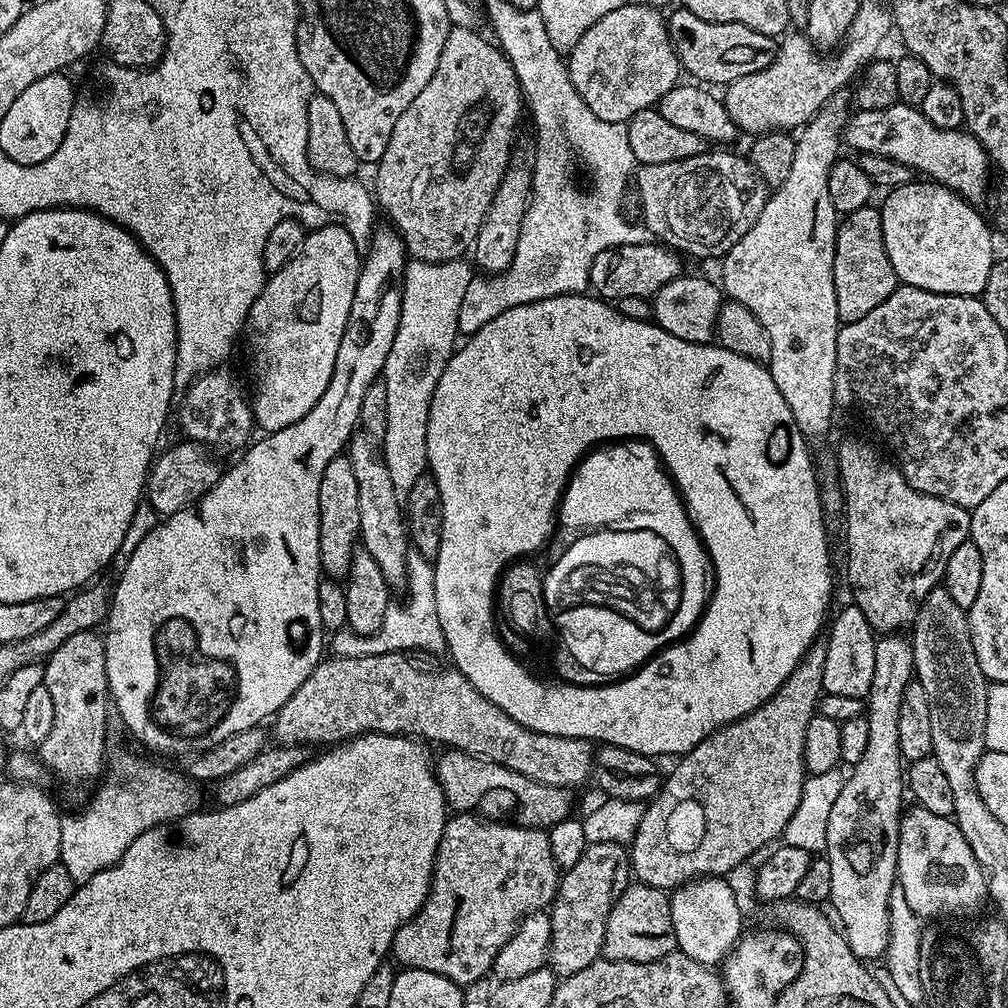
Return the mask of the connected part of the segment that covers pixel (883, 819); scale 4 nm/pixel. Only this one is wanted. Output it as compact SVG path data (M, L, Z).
M884 634L877 639L874 646L874 679L870 681L870 690L866 697L866 715L868 725L870 726L870 739L866 745L866 751L862 754L862 759L857 764L851 765L842 786L841 794L835 799L834 806L831 807L830 820L826 824L826 859L830 862L830 905L832 904L833 908L831 908L831 911L834 913L839 927L844 933L850 950L862 962L869 962L868 960L872 960L871 962L879 961L885 955L888 935L890 934L890 910L888 907L890 906L891 888L898 884L898 877L896 875L898 834L900 833L900 818L906 808L906 803L904 804L904 796L906 800L906 764L901 757L900 746L898 744L898 709L902 706L902 690L906 690L906 686L913 683L915 670L916 659L914 658L912 641L907 635Z

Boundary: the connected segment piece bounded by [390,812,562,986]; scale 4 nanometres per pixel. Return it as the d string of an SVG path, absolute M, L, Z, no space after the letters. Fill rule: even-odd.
M470 812L449 815L442 830L442 842L438 842L432 885L426 902L418 914L414 914L414 918L410 918L398 934L394 934L390 956L400 963L401 969L430 970L430 974L442 974L442 978L450 978L450 982L461 986L485 979L491 973L502 946L512 940L521 919L545 911L556 899L562 872L556 867L554 854L550 854L547 831L517 827L515 852L508 848L507 830L495 828L492 824L495 823L485 822L479 815Z

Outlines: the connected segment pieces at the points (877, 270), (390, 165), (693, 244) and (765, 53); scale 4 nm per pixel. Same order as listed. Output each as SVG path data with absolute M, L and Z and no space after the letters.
M869 206L862 210L847 213L837 223L836 245L834 246L834 298L838 298L838 318L841 325L858 322L858 318L866 318L870 310L882 306L890 294L898 286L894 266L890 262L890 254L886 254L886 242L882 238L882 218L879 207Z
M452 26L448 29L446 46L442 46L442 58L438 58L438 66L434 70L434 78L426 82L426 87L410 106L406 106L402 118L398 118L394 126L394 134L390 134L390 142L386 145L386 154L382 154L380 163L375 165L376 188L374 184L374 200L380 208L389 216L391 227L399 232L404 240L404 246L409 257L413 261L425 264L437 264L447 260L458 260L465 255L464 251L471 249L478 238L478 230L494 202L494 194L504 177L504 171L513 163L512 147L516 144L516 127L520 124L520 111L525 111L526 105L520 91L520 79L516 76L514 66L507 56L500 51L499 47L491 39L483 40L472 26Z
M705 150L694 158L682 158L682 162L658 162L637 167L634 188L640 191L640 208L644 211L642 224L653 237L662 238L665 245L681 248L692 256L713 252L716 258L722 258L730 246L758 222L758 214L762 214L762 206L766 206L770 189L749 160L728 151L732 150Z
M683 6L673 16L667 17L668 33L680 59L680 67L688 72L693 81L704 86L726 86L745 74L758 74L758 70L766 70L776 57L777 41L758 30L750 30L750 26L742 26L738 22L706 22L706 18L698 18L690 9Z

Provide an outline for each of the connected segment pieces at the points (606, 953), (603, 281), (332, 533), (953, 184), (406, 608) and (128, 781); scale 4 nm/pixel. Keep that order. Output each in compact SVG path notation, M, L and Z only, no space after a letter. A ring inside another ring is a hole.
M629 883L628 889L614 902L606 922L606 938L602 953L605 960L618 962L654 962L677 951L674 922L670 918L670 896L663 888Z
M660 242L623 244L622 246L614 246L610 250L602 250L602 254L598 254L598 258L594 258L594 262L588 271L591 291L599 299L609 302L631 296L651 298L656 295L659 288L666 286L666 282L670 282L674 277L681 275L682 268L671 254L673 255Z
M347 454L335 456L326 470L322 470L322 482L318 486L318 554L320 571L325 577L343 581L352 565L352 555L358 551L360 523L358 522L358 478L354 478L354 466L350 466Z
M898 102L886 110L857 111L845 126L842 140L847 147L849 144L853 148L853 153L882 154L882 158L894 158L894 162L902 162L906 166L910 166L913 173L920 175L921 172L924 175L921 177L938 183L943 188L949 188L951 192L964 197L973 206L980 206L984 195L988 192L988 168L990 169L988 151L974 139L971 132L958 128L942 130L938 126L934 126L934 122L927 120L921 114L919 107L911 104Z
M412 550L408 554L408 587L405 604L393 602L382 618L382 626L372 636L358 636L351 630L331 633L330 652L332 656L342 658L362 658L363 656L381 656L391 652L417 654L416 652L441 652L446 649L446 638L442 634L442 622L438 622L438 598L434 598L433 561Z
M120 748L109 755L107 767L112 768L108 784L98 789L96 797L89 802L84 812L60 818L60 859L70 878L77 885L85 884L94 874L114 866L130 850L130 844L146 830L160 824L170 824L197 811L200 804L201 785L187 775L167 772L158 764L151 764L140 756Z

